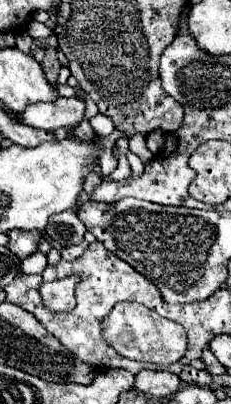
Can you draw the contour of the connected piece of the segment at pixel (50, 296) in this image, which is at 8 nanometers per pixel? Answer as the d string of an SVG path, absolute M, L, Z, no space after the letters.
M71 275L65 279L42 284L39 293L43 299L43 305L51 311L71 311L75 307L75 285L77 283L79 283L79 275Z

